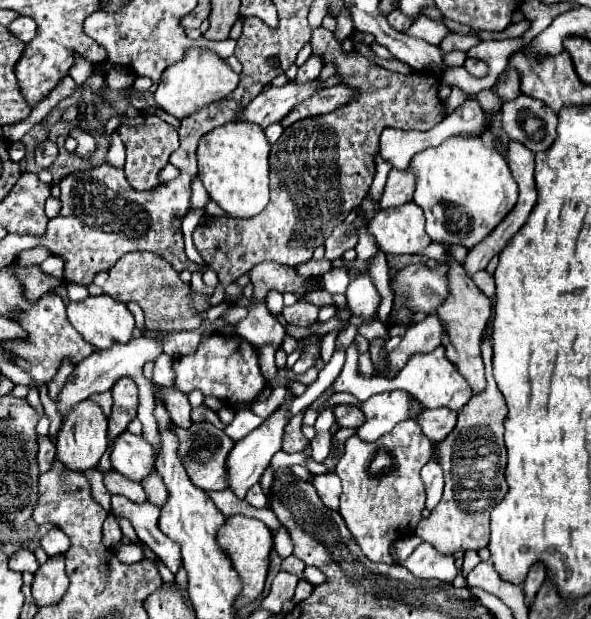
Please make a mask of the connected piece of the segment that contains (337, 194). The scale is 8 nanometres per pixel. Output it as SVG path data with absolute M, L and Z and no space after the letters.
M323 26L313 30L311 48L313 54L323 54L325 64L333 62L337 66L335 74L341 78L341 84L357 90L359 100L351 100L331 114L299 120L283 130L271 148L271 202L261 214L247 220L215 218L213 224L195 228L195 248L219 276L219 286L209 301L211 307L225 300L227 284L247 274L259 262L273 260L299 266L313 258L313 250L365 198L375 176L379 136L385 128L429 130L445 118L443 102L439 100L441 78L429 70L399 74L371 64L359 52L345 54L341 42L335 42L333 32Z

